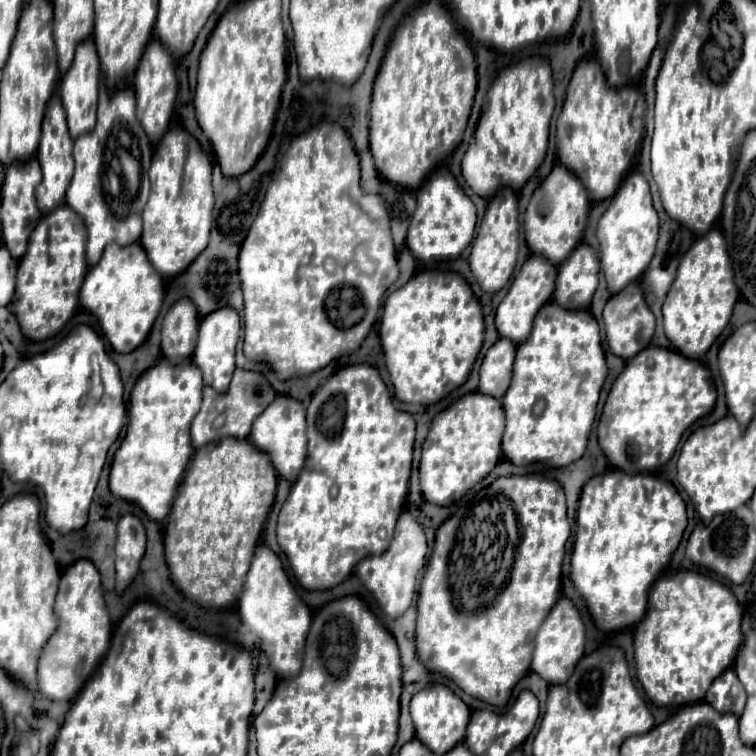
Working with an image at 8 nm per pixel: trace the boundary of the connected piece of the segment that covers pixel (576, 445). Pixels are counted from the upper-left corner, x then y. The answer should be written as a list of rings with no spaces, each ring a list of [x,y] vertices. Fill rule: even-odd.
[[[554,299],[546,303],[546,307],[542,307],[542,311],[538,311],[534,319],[534,331],[530,333],[530,339],[526,339],[526,343],[516,349],[512,381],[502,397],[502,405],[506,411],[506,431],[502,437],[504,457],[516,465],[542,461],[552,467],[566,467],[572,461],[580,459],[596,419],[596,405],[606,379],[606,371],[608,367],[602,349],[600,327],[594,315],[588,309],[566,311],[564,307],[558,307]],[[538,397],[546,399],[546,409],[540,417],[532,415],[532,405]]]

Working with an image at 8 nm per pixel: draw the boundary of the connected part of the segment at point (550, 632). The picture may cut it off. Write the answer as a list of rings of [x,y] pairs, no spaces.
[[[560,597],[558,603],[552,607],[550,615],[544,619],[542,627],[538,629],[538,635],[534,641],[532,671],[538,673],[542,679],[546,679],[550,685],[566,683],[576,663],[584,655],[584,641],[586,641],[586,631],[584,631],[580,611],[568,597]]]

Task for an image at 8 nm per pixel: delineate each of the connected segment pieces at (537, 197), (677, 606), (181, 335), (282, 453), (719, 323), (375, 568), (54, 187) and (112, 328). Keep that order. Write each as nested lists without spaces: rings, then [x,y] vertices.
[[[554,165],[550,175],[534,191],[524,215],[524,231],[530,251],[544,255],[554,265],[560,265],[572,253],[572,249],[582,241],[588,211],[590,205],[582,181],[566,167]]]
[[[680,569],[654,581],[646,615],[634,635],[636,673],[646,695],[660,707],[702,701],[710,683],[736,657],[742,641],[740,621],[742,607],[734,593],[708,575]]]
[[[186,297],[176,301],[162,323],[162,355],[172,363],[192,357],[198,337],[198,323],[200,319],[198,311],[194,311],[194,303]]]
[[[278,395],[254,421],[250,441],[258,449],[270,453],[272,463],[282,477],[294,481],[306,459],[306,407],[288,395]]]
[[[710,229],[692,243],[686,255],[682,255],[682,263],[678,265],[674,277],[674,287],[670,287],[670,295],[666,295],[666,303],[662,305],[664,333],[672,347],[684,357],[704,355],[730,321],[738,297],[740,293],[734,283],[726,241],[718,229]]]
[[[402,511],[396,523],[396,531],[390,547],[384,553],[368,555],[358,563],[356,575],[374,593],[378,605],[384,609],[386,615],[398,617],[412,603],[412,597],[416,591],[416,577],[426,565],[426,551],[428,551],[428,543],[426,543],[422,525],[412,517],[410,511]]]
[[[52,95],[48,107],[46,107],[46,119],[42,121],[42,137],[40,137],[40,145],[38,145],[38,161],[42,165],[42,173],[44,179],[42,183],[36,187],[36,201],[40,211],[46,215],[50,213],[54,207],[64,203],[64,195],[68,189],[68,183],[74,175],[74,157],[72,157],[72,147],[74,141],[68,133],[68,125],[66,125],[66,113],[62,109],[62,101],[58,95]]]
[[[110,243],[102,259],[88,269],[80,289],[80,303],[98,317],[110,345],[120,353],[134,351],[146,339],[160,311],[162,297],[164,279],[150,267],[150,259],[146,259],[146,251],[142,251],[140,243],[130,243],[130,247]]]

